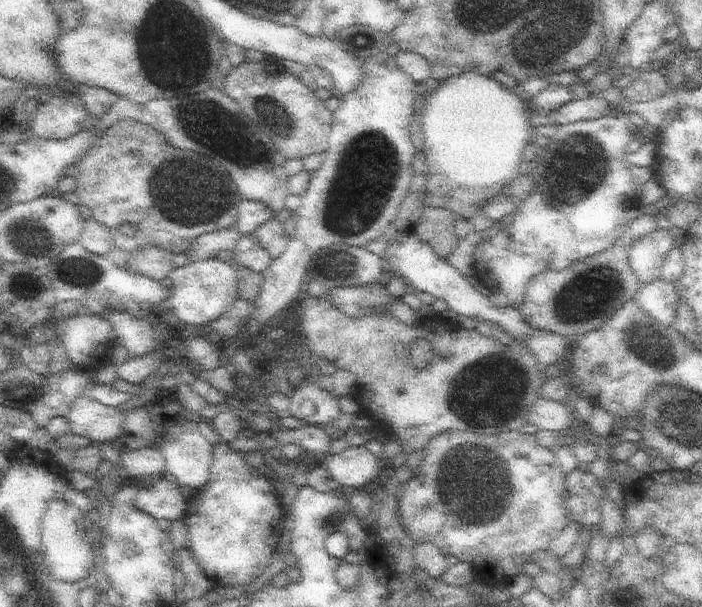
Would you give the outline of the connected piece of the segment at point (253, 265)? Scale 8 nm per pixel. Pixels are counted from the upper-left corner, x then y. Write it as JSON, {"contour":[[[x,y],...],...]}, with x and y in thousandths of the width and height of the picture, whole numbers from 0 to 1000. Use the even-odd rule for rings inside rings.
{"contour":[[[343,386],[342,397],[336,402],[332,417],[340,435],[362,448],[370,448],[373,453],[390,432],[382,412],[368,402],[362,386]]]}

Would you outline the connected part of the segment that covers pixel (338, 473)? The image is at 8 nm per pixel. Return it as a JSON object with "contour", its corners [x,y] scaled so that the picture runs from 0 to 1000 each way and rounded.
{"contour":[[[503,735],[486,748],[470,748],[456,763],[489,806],[503,809],[519,804],[533,791],[537,794],[546,781],[538,759],[540,756],[520,735]]]}

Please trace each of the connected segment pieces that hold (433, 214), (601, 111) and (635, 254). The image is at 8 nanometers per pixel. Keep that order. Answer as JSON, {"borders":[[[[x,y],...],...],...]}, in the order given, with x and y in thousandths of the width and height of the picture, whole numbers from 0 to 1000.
{"borders":[[[[607,343],[590,382],[601,399],[615,405],[627,425],[638,428],[657,397],[648,382],[650,354],[635,343]]],[[[843,157],[832,165],[816,163],[805,175],[798,175],[796,181],[786,183],[782,193],[788,201],[803,206],[829,198],[855,196],[870,178],[866,163]]],[[[936,377],[903,399],[897,409],[897,440],[915,468],[926,468],[940,458],[940,442],[952,425],[952,415],[967,404],[962,381]]]]}

